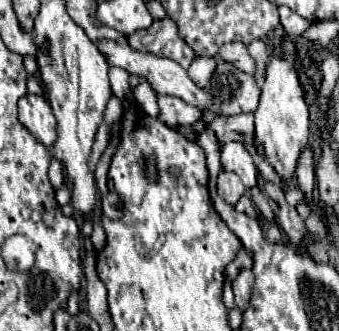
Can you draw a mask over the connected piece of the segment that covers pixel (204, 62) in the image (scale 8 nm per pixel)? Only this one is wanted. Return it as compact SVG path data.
M195 58L187 70L187 74L191 76L191 80L199 86L199 88L207 88L209 86L209 78L215 70L215 60L213 58Z

